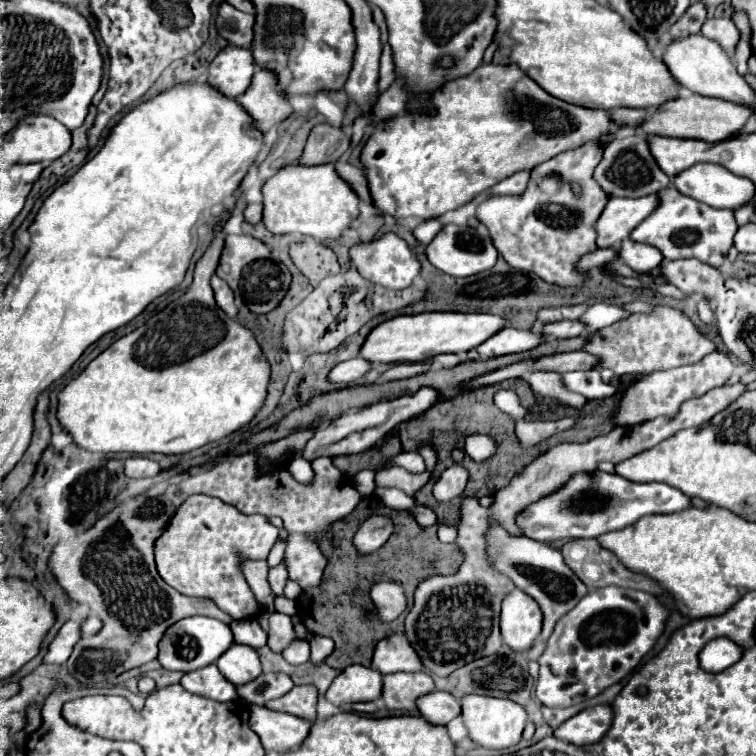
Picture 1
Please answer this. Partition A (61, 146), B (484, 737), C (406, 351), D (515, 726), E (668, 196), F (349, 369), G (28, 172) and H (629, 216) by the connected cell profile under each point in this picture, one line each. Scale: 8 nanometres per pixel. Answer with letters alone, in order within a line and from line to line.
A
B D
C
E
F
G
H

